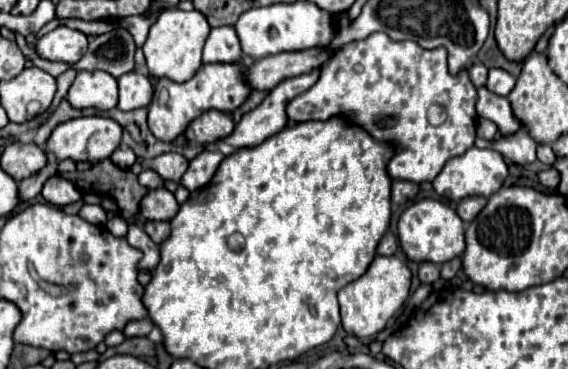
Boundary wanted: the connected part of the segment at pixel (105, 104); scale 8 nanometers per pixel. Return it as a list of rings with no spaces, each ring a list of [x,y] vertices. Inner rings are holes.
[[[103,70],[77,72],[67,100],[73,108],[111,110],[117,106],[117,80]]]

